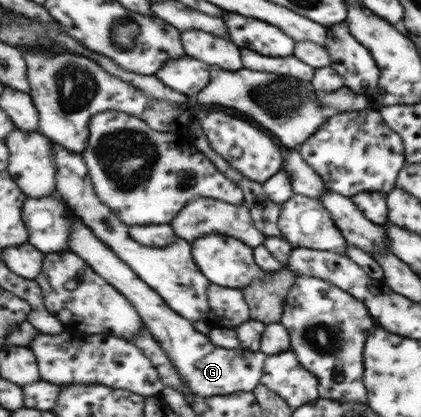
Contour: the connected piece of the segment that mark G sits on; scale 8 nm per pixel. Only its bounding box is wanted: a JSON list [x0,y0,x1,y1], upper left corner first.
[69,215,267,397]

